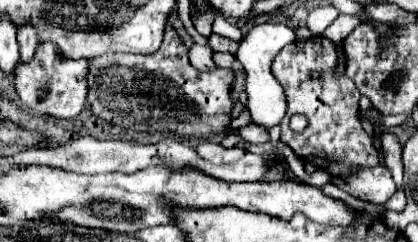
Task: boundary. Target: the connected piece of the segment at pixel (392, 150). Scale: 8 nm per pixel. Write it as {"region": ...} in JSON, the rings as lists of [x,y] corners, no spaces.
{"region":[[[394,134],[382,136],[382,156],[384,156],[384,166],[394,176],[396,186],[402,188],[402,144]]]}

